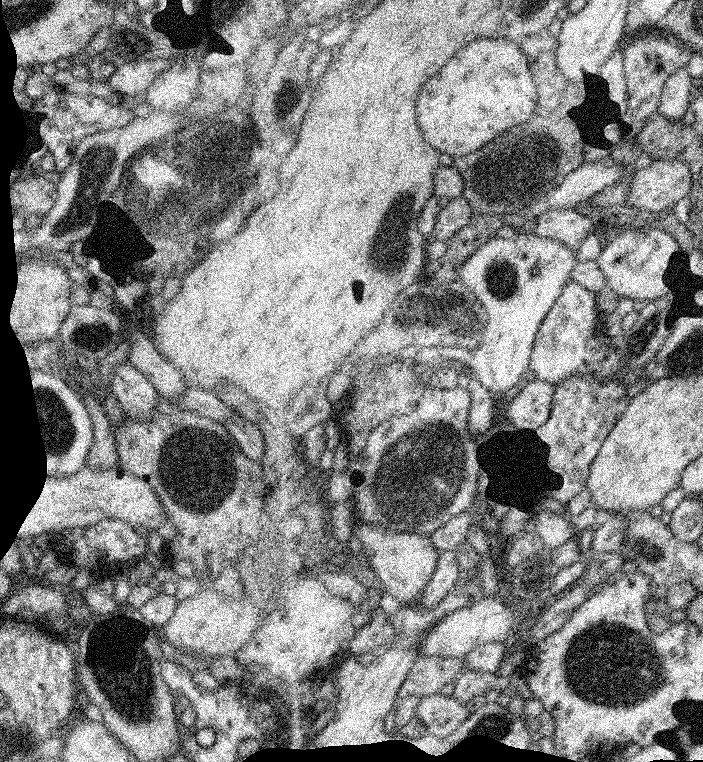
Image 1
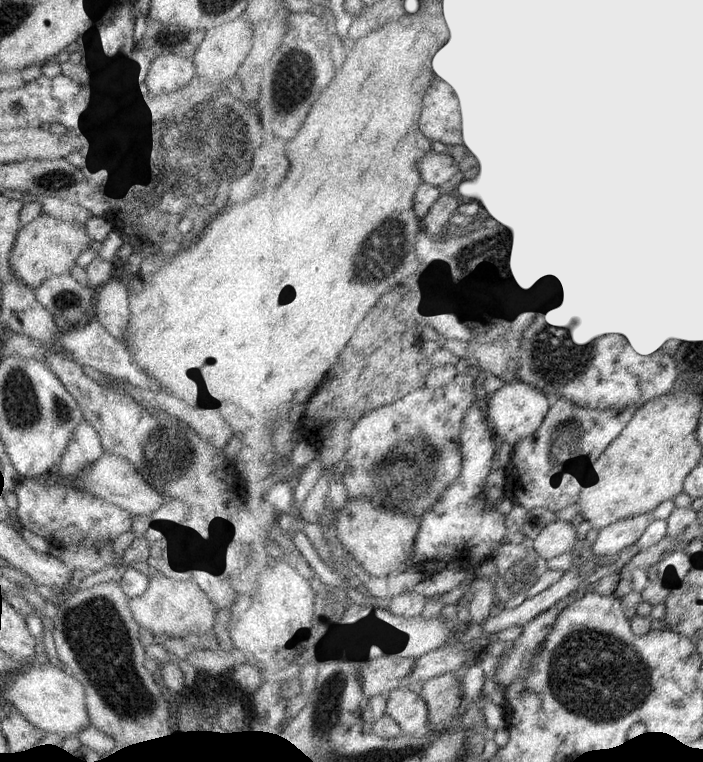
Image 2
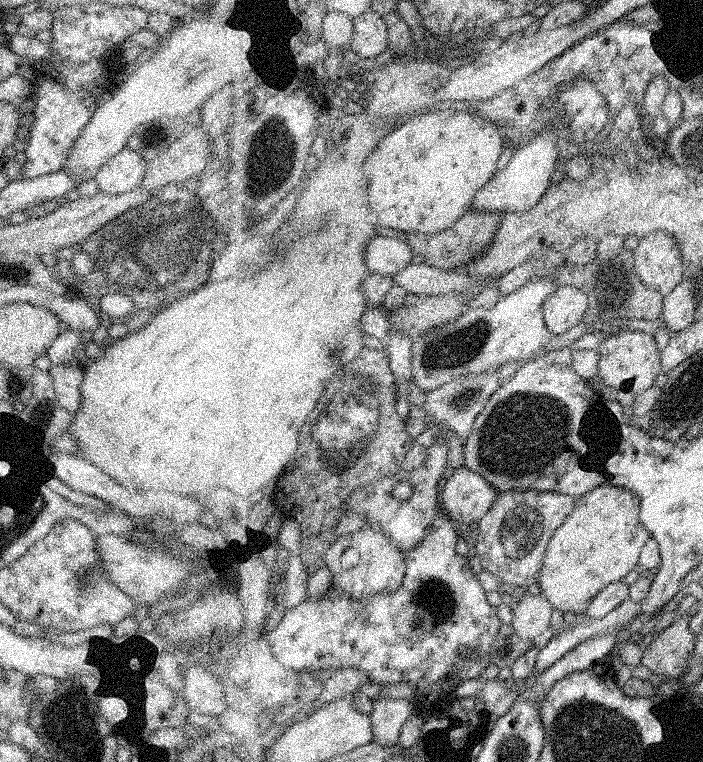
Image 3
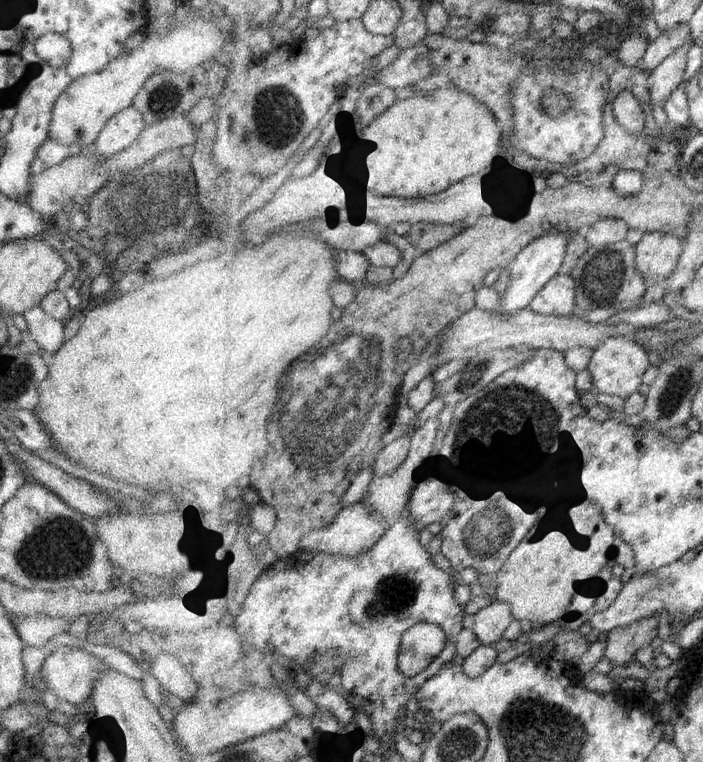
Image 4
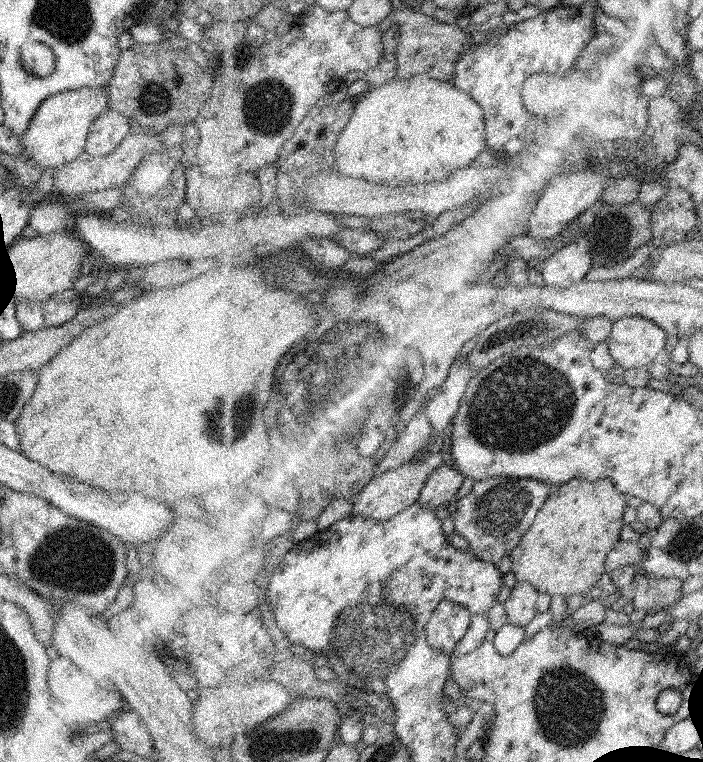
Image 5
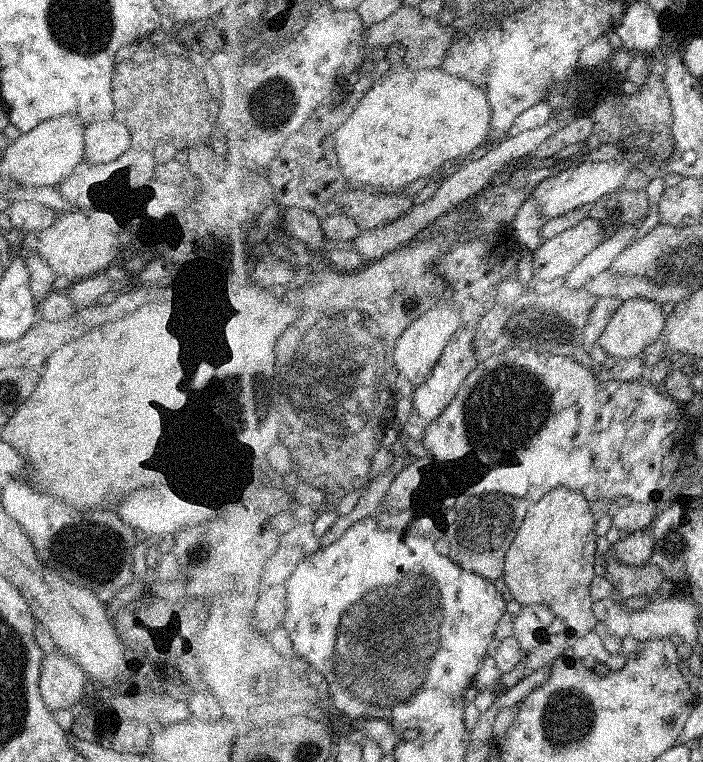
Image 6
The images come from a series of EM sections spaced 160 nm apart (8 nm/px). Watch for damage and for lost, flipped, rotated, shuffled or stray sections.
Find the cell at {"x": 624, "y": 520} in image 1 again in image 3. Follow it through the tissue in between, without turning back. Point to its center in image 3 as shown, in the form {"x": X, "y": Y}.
{"x": 610, "y": 600}

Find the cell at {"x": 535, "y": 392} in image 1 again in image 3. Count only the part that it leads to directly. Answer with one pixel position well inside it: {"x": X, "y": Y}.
{"x": 467, "y": 498}

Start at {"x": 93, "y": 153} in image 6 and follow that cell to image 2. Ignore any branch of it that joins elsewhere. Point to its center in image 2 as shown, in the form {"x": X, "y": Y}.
{"x": 166, "y": 73}

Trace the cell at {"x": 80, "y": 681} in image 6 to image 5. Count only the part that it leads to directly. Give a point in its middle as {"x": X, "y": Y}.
{"x": 69, "y": 686}

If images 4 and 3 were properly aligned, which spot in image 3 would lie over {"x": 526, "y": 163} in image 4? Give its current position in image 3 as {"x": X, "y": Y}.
{"x": 521, "y": 169}

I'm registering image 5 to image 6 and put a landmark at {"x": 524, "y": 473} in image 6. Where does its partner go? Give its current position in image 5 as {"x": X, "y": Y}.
{"x": 536, "y": 466}

